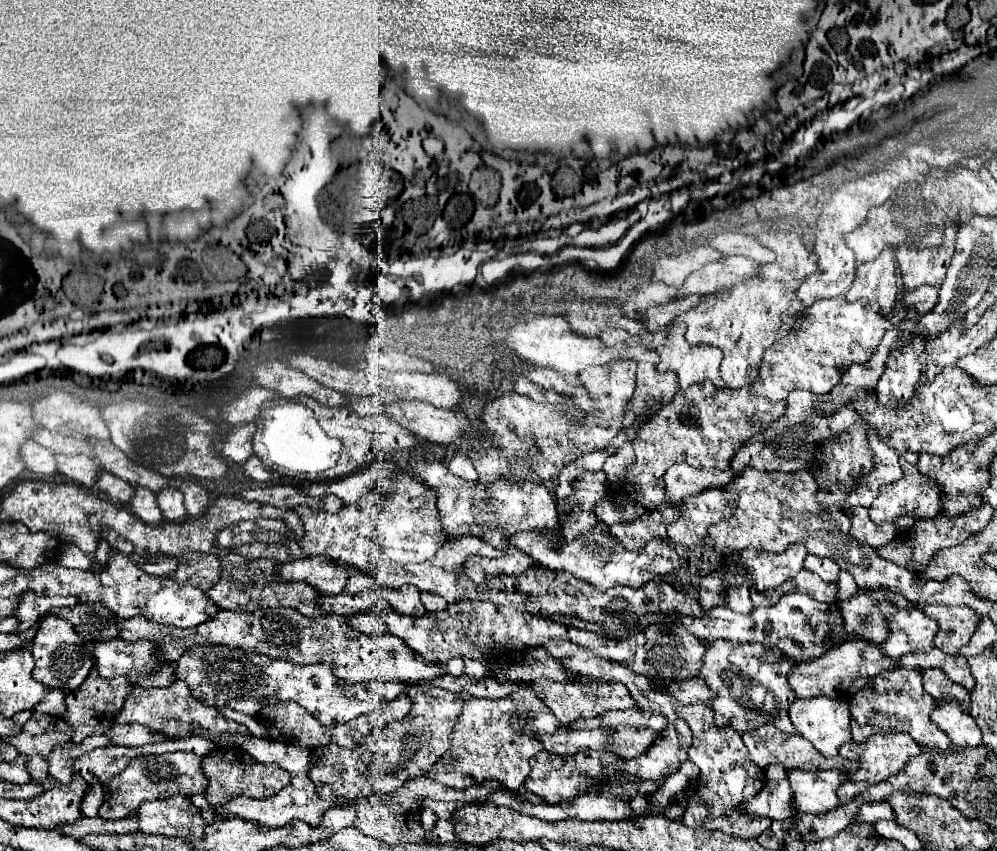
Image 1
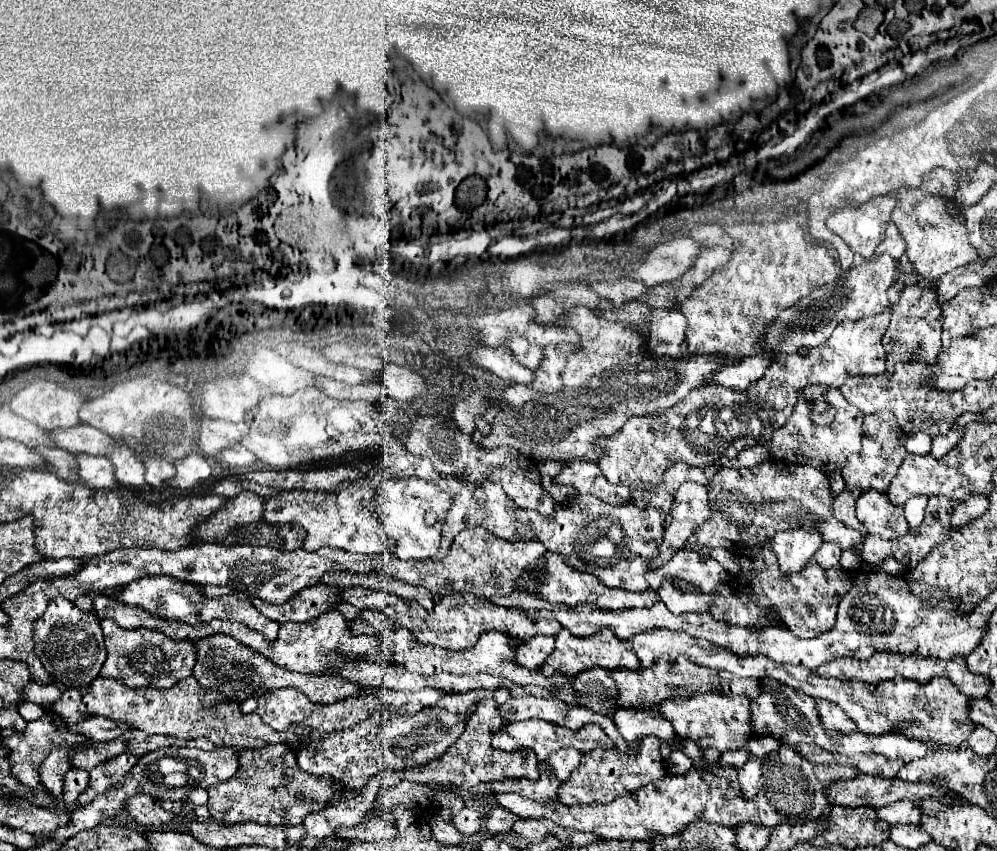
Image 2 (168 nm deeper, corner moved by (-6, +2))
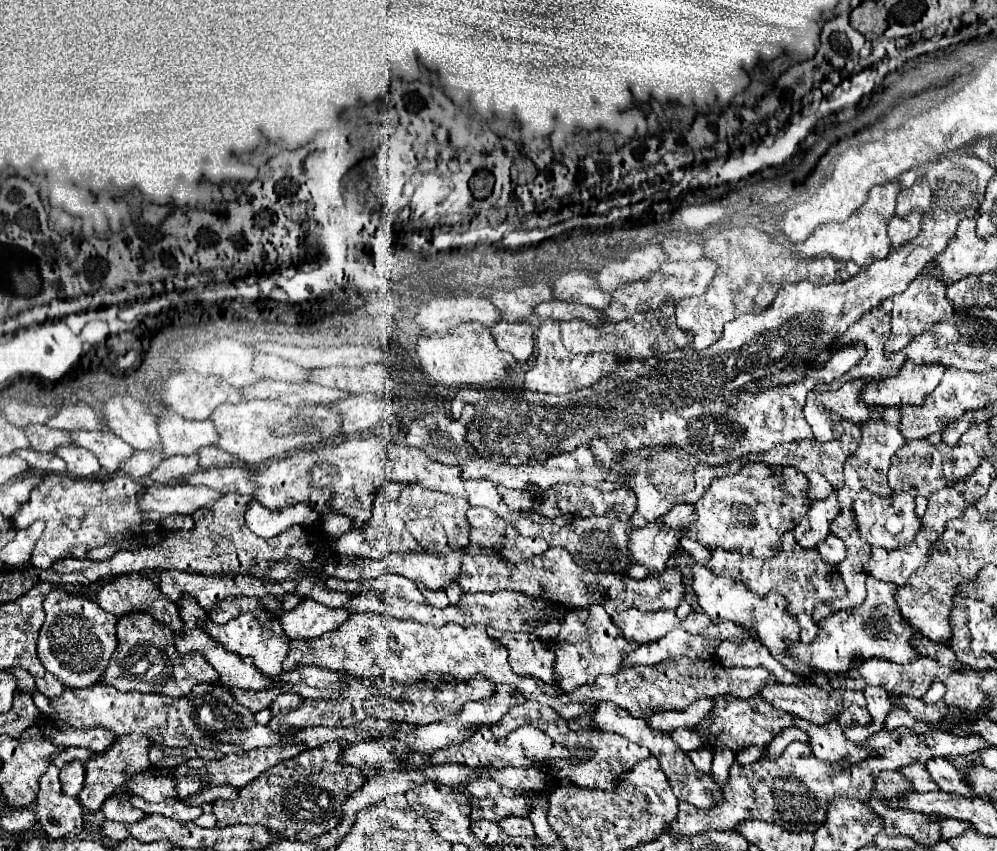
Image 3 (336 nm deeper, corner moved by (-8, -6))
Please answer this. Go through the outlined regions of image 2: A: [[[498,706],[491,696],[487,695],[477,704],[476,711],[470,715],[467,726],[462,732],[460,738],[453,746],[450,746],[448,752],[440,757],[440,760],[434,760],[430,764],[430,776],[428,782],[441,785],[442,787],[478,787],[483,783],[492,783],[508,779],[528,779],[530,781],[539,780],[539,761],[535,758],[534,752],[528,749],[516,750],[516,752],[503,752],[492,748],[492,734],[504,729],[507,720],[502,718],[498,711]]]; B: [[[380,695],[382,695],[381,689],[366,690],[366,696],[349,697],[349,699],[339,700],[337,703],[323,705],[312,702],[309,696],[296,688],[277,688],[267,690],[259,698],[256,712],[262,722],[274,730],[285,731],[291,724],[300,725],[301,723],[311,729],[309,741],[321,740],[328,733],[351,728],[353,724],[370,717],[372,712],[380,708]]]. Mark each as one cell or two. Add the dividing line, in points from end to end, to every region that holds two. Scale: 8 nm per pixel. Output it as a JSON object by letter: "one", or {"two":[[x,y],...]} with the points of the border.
{"A":"one","B":"one"}

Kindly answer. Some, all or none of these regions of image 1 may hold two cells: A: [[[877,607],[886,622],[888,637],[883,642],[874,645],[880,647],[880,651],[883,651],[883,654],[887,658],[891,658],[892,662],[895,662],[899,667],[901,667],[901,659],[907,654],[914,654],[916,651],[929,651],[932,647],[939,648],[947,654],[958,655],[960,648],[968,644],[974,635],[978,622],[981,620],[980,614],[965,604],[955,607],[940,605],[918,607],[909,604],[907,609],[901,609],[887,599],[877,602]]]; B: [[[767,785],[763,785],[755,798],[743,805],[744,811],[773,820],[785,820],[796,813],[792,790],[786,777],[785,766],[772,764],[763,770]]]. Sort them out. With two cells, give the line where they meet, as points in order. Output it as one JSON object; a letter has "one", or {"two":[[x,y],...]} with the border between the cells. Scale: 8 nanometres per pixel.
{"A":{"two":[[921,607],[920,609],[937,624],[938,629],[933,640],[934,646]]},"B":"one"}

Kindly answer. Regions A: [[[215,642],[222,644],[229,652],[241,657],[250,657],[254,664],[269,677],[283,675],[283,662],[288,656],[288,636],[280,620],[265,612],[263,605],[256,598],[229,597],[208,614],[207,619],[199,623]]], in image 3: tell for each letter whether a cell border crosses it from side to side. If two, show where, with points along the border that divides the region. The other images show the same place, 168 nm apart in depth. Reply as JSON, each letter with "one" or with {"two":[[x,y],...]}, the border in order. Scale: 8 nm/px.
{"A":{"two":[[262,610],[243,611],[225,622],[217,622],[208,616]]}}

